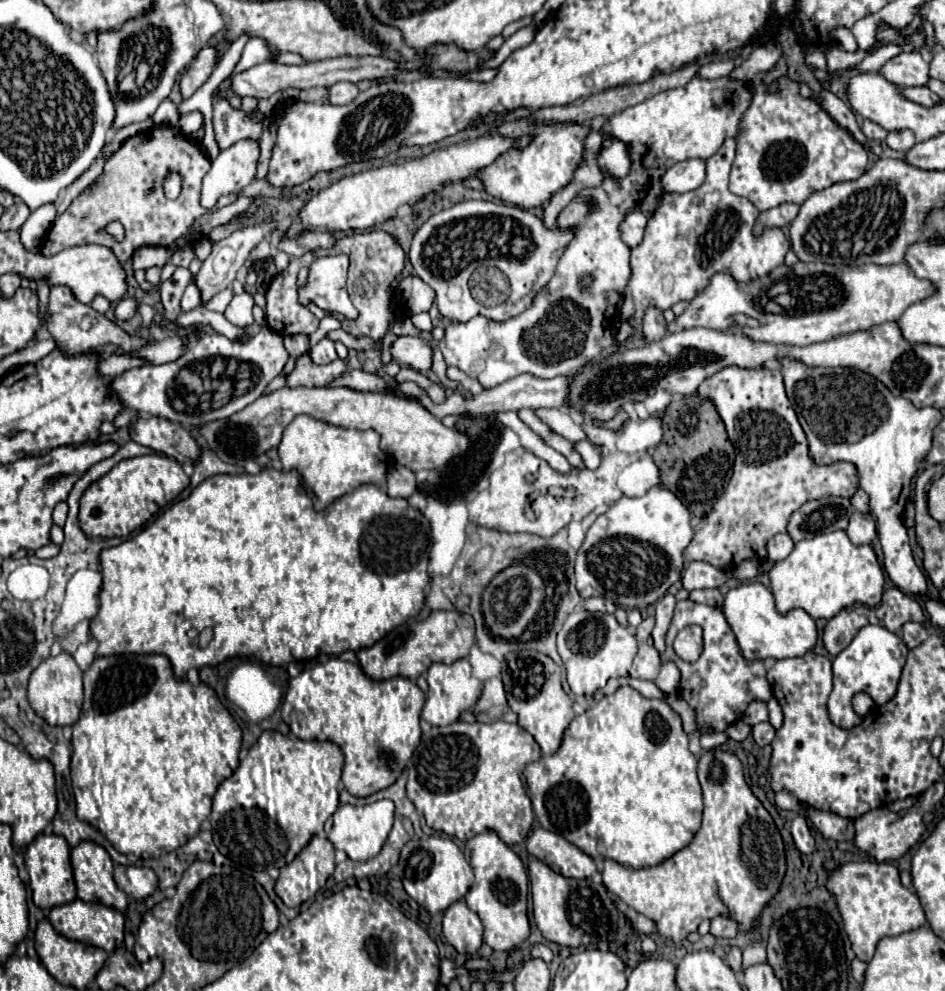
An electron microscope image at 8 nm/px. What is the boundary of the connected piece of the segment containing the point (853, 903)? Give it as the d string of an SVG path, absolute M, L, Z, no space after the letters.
M846 863L828 879L828 889L838 899L838 909L844 919L844 929L856 957L868 963L874 957L876 945L884 937L894 937L918 929L926 923L924 907L918 895L902 887L898 869L892 863Z

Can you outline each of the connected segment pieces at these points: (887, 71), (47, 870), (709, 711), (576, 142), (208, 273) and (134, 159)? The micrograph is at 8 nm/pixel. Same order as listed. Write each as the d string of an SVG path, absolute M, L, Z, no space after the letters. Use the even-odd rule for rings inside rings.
M908 51L886 61L880 75L898 87L920 87L928 83L928 63L920 51Z
M40 833L26 849L24 853L26 869L30 873L30 887L32 887L32 899L34 905L40 909L52 909L56 905L64 905L68 901L76 899L76 885L72 877L72 865L70 865L70 847L64 837L60 835L46 835Z
M690 599L686 601L678 601L676 609L674 609L674 617L672 623L668 627L666 633L666 649L660 655L662 663L666 661L674 661L682 673L678 691L680 697L692 707L694 715L696 715L696 731L698 733L720 733L726 731L728 725L736 723L746 707L760 699L760 701L768 701L772 697L772 687L766 679L766 667L762 661L748 661L746 657L742 657L734 633L722 613L720 607L710 607L704 603L694 603ZM686 625L700 625L704 629L704 653L700 655L700 659L696 663L684 663L672 649L672 641L676 637L676 633L680 629L684 629Z
M520 119L504 123L502 127L496 129L496 133L508 137L534 133L534 139L526 149L510 149L508 153L502 153L492 165L488 165L488 169L476 173L476 177L484 181L486 193L490 193L492 197L530 209L546 203L552 197L552 193L570 183L574 169L582 163L584 137L588 135L588 129L578 123L556 123L548 127L548 125L532 125Z
M278 223L252 225L252 227L246 227L246 229L242 229L242 231L232 233L230 237L222 239L222 241L218 241L218 243L214 245L210 257L202 263L202 269L200 269L200 273L196 275L196 285L198 285L200 295L202 295L202 305L206 305L206 303L208 303L216 293L220 293L222 289L226 289L226 287L232 285L232 281L236 279L236 275L238 275L238 271L242 269L244 261L248 259L252 247L254 247L256 243L260 243L262 239L268 239L268 233L270 233L272 229L276 229L276 227L278 227Z
M158 125L126 139L108 159L104 173L92 191L78 195L70 207L56 217L40 253L44 257L52 257L66 247L96 243L108 247L116 255L118 263L126 265L128 259L144 245L170 247L174 241L194 235L194 221L210 213L198 201L202 177L210 169L210 159L194 139L178 133L180 131L172 127ZM170 173L180 173L182 177L182 191L174 201L164 195L164 181ZM112 221L120 221L124 225L126 235L122 241L106 231L106 225Z

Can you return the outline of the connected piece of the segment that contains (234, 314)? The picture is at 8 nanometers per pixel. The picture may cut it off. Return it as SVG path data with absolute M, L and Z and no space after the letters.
M242 293L242 295L234 295L234 299L230 301L228 309L226 309L226 319L240 327L240 329L248 329L254 323L252 317L252 295Z

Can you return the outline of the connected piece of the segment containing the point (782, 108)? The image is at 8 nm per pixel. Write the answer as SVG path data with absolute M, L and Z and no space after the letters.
M780 79L780 93L766 93L764 85L752 85L752 105L744 113L744 125L740 125L740 137L736 147L736 159L730 171L730 191L746 197L760 211L778 207L782 203L802 205L812 193L828 189L836 183L856 181L864 175L868 165L868 153L846 129L832 121L832 117L812 99L798 95L798 83Z

